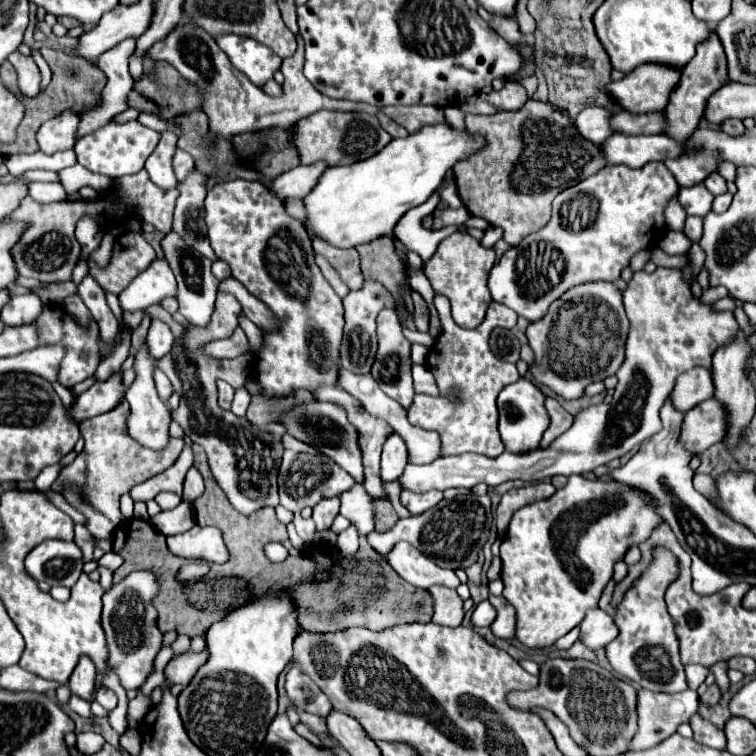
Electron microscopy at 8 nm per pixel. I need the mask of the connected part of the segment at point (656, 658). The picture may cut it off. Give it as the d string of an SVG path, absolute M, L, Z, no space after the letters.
M662 546L652 552L648 570L626 590L622 602L616 606L612 618L618 626L618 636L606 646L606 658L616 672L638 682L646 690L682 692L686 686L684 666L680 662L678 638L674 634L672 618L666 610L664 592L678 576L678 558Z

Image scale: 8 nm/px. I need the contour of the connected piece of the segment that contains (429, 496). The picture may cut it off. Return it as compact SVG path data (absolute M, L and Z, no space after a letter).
M430 490L430 492L424 492L424 494L402 492L402 496L400 496L402 506L406 506L408 512L414 514L414 516L426 512L432 506L436 506L440 500L442 500L442 492L438 492L438 490Z

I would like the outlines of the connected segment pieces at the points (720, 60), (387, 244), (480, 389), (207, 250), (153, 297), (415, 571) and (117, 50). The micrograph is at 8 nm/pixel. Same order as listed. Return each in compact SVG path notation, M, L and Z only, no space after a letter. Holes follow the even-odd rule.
M710 30L710 36L696 46L696 56L684 66L680 84L676 86L676 90L670 96L670 102L666 106L666 116L668 116L666 134L676 140L686 140L688 136L692 136L692 132L698 128L698 122L704 114L708 98L728 82L730 80L728 80L728 72L726 72L726 56L724 56L722 42L716 36L716 32Z
M380 236L370 244L358 246L360 268L366 280L380 282L398 302L402 302L398 294L398 284L408 282L404 264L394 252L394 240L390 236Z
M436 294L434 296L434 306L440 314L442 322L442 334L436 340L436 346L430 348L428 354L428 368L432 368L440 396L432 398L426 394L418 394L414 398L414 404L408 410L408 420L414 426L426 428L426 430L436 430L442 438L442 448L444 456L452 454L466 454L466 452L476 452L488 458L500 456L504 452L504 446L500 444L500 436L496 432L496 420L498 420L498 410L496 410L496 398L500 390L520 378L518 370L514 364L498 360L488 346L490 332L496 326L514 326L516 324L516 312L512 312L508 306L492 302L488 306L484 322L474 328L466 330L460 328L452 316L450 316L450 302L446 296ZM450 392L456 392L456 402L452 402L448 396Z
M194 168L186 180L176 184L176 188L180 190L180 196L174 208L172 232L182 236L182 240L194 250L200 250L202 256L214 258L204 224L204 196L208 188L208 178Z
M156 258L132 284L118 294L120 306L126 312L144 310L164 296L176 296L176 280L164 258Z
M398 542L386 554L386 560L400 578L404 578L408 584L414 584L418 588L430 588L434 584L442 584L448 588L460 586L460 580L452 570L436 566L432 560L428 560L428 556L412 548L412 544L408 542Z
M128 38L98 56L96 64L108 76L108 82L102 90L100 104L96 108L88 108L86 112L80 112L80 126L76 138L96 132L104 124L108 124L116 114L128 110L128 94L132 90L128 58L134 52L134 48L136 48L136 40Z

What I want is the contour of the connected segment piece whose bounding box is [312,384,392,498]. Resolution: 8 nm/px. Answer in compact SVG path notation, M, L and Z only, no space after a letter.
M318 386L316 390L312 390L312 396L320 402L332 402L332 404L338 404L346 410L348 414L348 422L356 428L358 432L358 446L360 446L360 452L362 452L362 462L364 462L364 482L362 486L366 488L366 492L372 496L372 498L382 498L384 492L382 492L382 480L380 480L380 452L382 452L382 444L386 442L386 438L392 434L392 428L388 424L384 424L382 418L376 418L372 416L370 412L366 412L366 408L352 396L348 394L344 388L340 386Z

